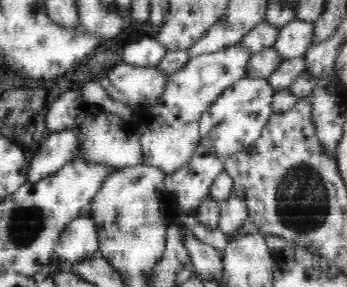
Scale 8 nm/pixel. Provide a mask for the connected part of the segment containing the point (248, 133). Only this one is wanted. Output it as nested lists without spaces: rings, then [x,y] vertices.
[[[246,76],[235,82],[232,88],[223,92],[222,96],[214,104],[210,104],[210,108],[202,114],[199,124],[201,143],[212,147],[212,151],[223,158],[254,144],[274,113],[272,106],[276,92],[268,79]]]

